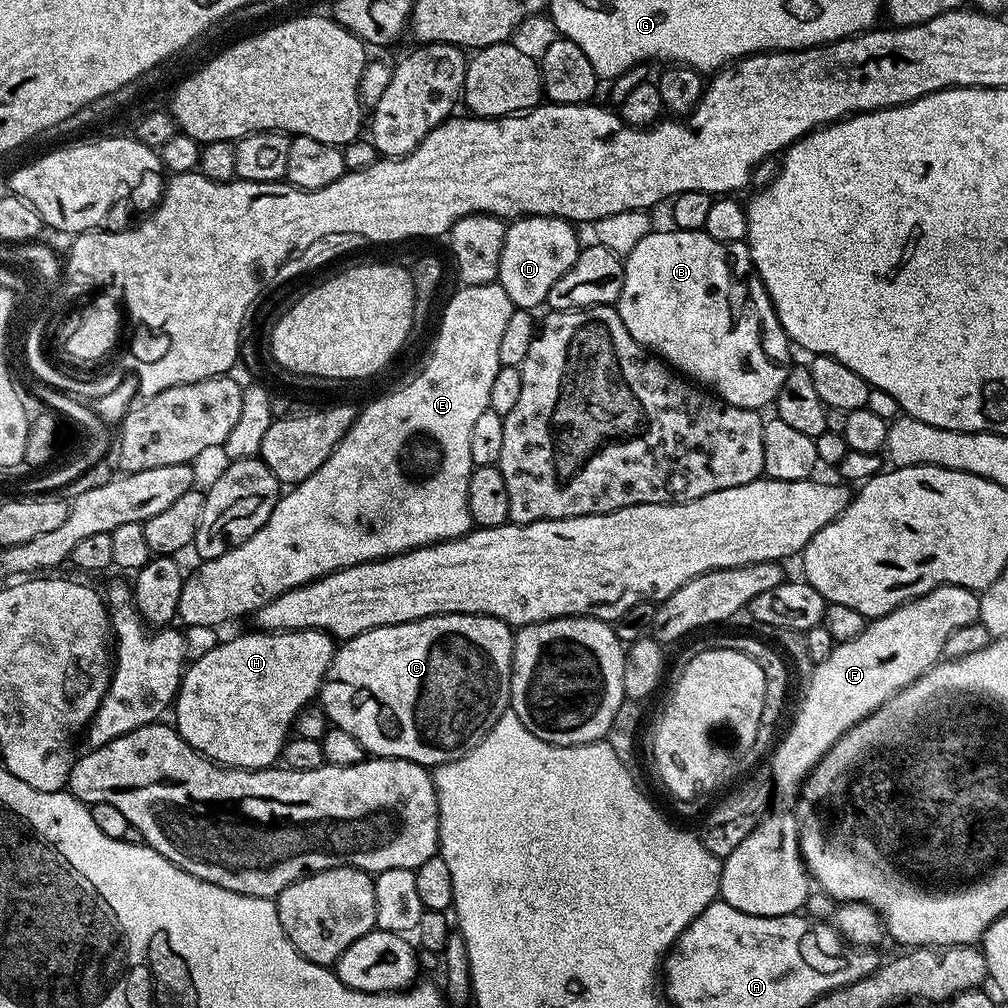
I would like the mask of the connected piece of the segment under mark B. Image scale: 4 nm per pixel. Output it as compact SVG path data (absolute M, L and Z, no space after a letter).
M653 230L630 250L624 265L624 285L620 291L618 301L618 311L626 330L637 340L643 348L660 357L667 362L677 373L683 374L689 381L711 390L720 399L728 404L733 404L739 408L754 408L764 410L764 407L775 405L776 397L780 395L782 386L786 382L790 371L788 364L788 348L790 341L788 335L782 330L780 320L776 317L776 311L772 305L772 300L768 296L768 291L764 289L764 284L756 274L755 268L752 267L752 255L748 253L747 243L737 242L735 244L723 244L714 238L710 238L707 232L691 232L690 230L671 230L672 232L659 232Z

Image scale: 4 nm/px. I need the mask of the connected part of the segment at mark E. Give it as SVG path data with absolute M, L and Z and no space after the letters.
M499 282L470 284L448 300L432 353L424 369L409 384L389 396L380 396L368 404L352 421L352 428L326 458L317 472L285 491L274 506L270 518L238 548L232 548L213 560L205 560L182 586L179 619L187 626L216 628L239 616L251 617L266 602L274 602L282 593L350 566L387 556L400 556L414 548L456 540L473 531L468 491L473 463L470 458L470 434L476 420L489 411L490 390L501 370L498 346L514 311L514 305Z

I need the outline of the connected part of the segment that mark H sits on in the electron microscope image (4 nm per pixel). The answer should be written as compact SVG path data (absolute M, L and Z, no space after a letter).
M303 628L297 632L251 631L225 644L224 641L217 643L214 650L195 657L187 665L174 701L174 727L182 739L193 750L225 768L270 768L281 759L296 715L319 697L334 655L333 637L316 628Z

